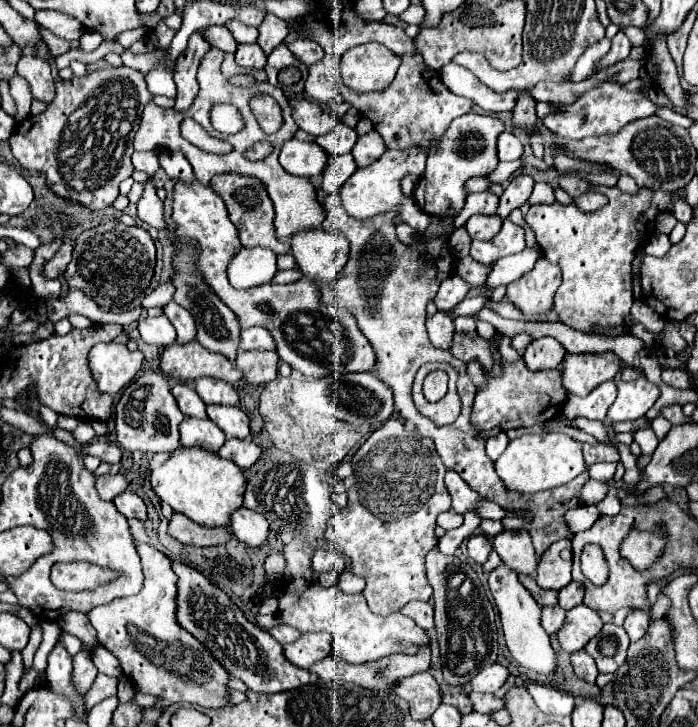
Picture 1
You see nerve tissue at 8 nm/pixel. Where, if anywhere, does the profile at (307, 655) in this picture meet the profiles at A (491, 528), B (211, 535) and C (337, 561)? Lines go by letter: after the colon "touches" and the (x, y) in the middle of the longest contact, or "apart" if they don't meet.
A: apart
B: apart
C: apart

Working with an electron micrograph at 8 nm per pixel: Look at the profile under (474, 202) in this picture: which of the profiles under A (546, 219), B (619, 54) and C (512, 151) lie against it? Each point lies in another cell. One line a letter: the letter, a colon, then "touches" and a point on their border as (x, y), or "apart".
A: apart
B: apart
C: apart

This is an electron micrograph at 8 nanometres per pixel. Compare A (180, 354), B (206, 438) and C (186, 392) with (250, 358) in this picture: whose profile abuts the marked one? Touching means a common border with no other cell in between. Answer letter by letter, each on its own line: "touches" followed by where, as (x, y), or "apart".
A: touches (240, 369)
B: apart
C: apart

